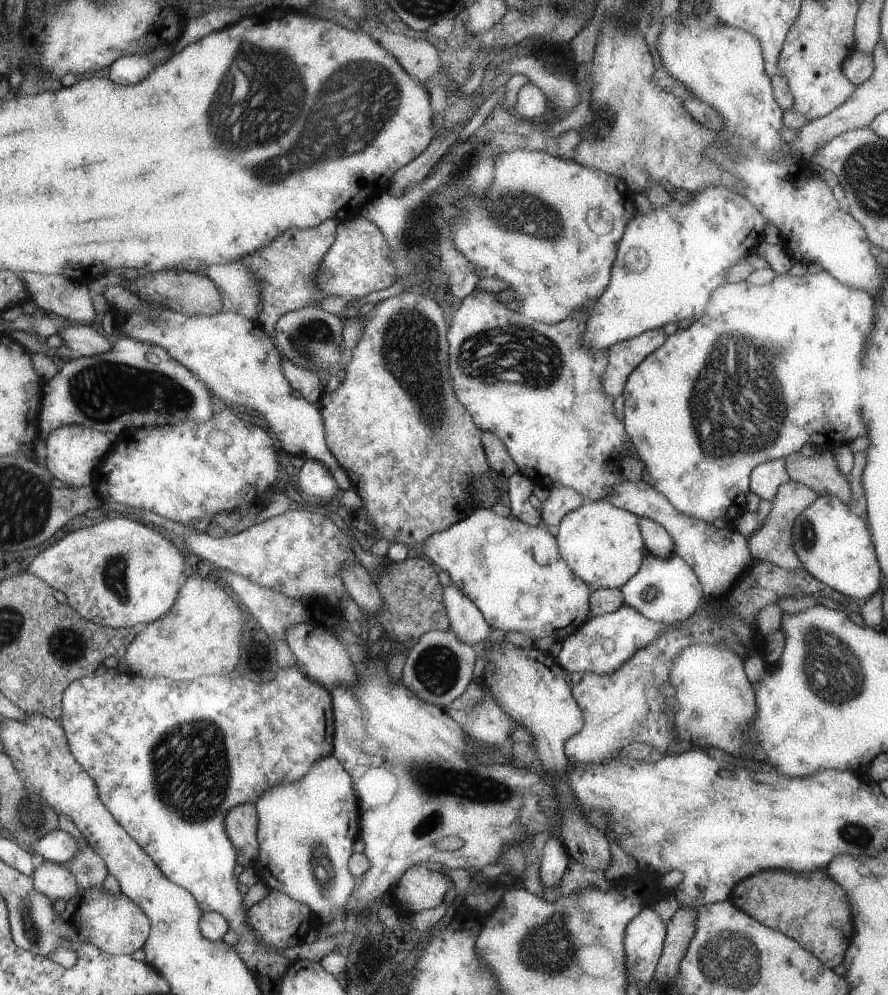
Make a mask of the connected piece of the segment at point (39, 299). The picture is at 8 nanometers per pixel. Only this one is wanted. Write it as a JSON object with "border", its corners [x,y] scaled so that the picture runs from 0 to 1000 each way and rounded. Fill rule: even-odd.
{"border":[[[24,274],[44,310],[73,320],[80,326],[104,327],[109,320],[98,282],[82,282],[72,276]]]}

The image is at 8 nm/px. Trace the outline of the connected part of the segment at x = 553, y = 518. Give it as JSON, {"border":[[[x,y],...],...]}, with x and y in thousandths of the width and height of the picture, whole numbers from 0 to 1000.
{"border":[[[623,490],[618,492],[618,499],[610,507],[608,521],[616,529],[630,529],[636,517],[648,514],[658,505],[658,498],[643,490]]]}

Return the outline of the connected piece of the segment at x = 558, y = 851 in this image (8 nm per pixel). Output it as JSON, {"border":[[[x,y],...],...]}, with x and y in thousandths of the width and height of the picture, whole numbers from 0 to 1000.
{"border":[[[620,841],[611,850],[611,860],[607,866],[607,880],[613,891],[627,891],[632,880],[643,866],[640,854],[633,844]]]}

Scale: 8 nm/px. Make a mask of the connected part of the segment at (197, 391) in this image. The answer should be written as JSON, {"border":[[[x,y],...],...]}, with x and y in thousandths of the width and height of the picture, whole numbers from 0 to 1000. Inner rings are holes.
{"border":[[[136,338],[125,353],[105,359],[83,358],[69,366],[68,374],[50,388],[46,418],[46,442],[72,427],[92,427],[101,432],[136,438],[153,431],[193,428],[207,425],[226,427],[241,417],[233,392],[203,365],[194,362],[181,350]]]}

